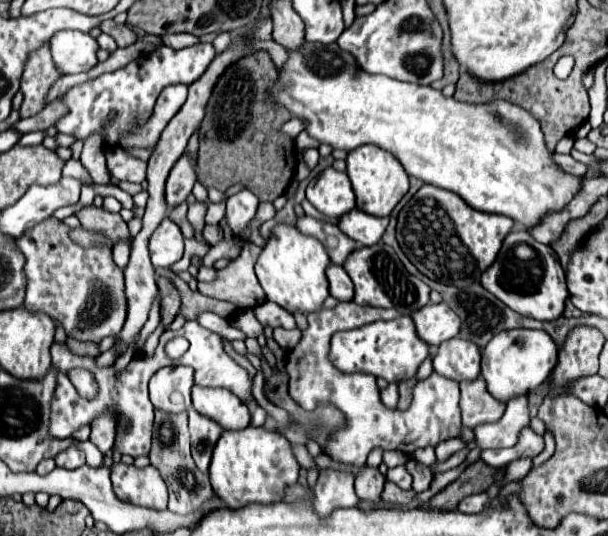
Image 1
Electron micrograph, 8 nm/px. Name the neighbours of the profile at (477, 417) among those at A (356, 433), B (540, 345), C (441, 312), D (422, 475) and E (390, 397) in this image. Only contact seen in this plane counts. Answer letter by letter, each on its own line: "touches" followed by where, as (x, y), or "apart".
A: touches (459, 406)
B: touches (489, 391)
C: apart
D: apart
E: apart

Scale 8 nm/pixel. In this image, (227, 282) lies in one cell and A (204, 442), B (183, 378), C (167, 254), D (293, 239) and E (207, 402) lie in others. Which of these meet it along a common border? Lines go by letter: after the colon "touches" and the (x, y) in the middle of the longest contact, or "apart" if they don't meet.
A: apart
B: apart
C: apart
D: touches (257, 277)
E: apart

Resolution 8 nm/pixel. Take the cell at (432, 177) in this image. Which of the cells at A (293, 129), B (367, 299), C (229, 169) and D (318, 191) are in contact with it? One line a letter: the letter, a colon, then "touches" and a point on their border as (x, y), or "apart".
A: touches (301, 118)
B: apart
C: touches (275, 101)
D: apart

